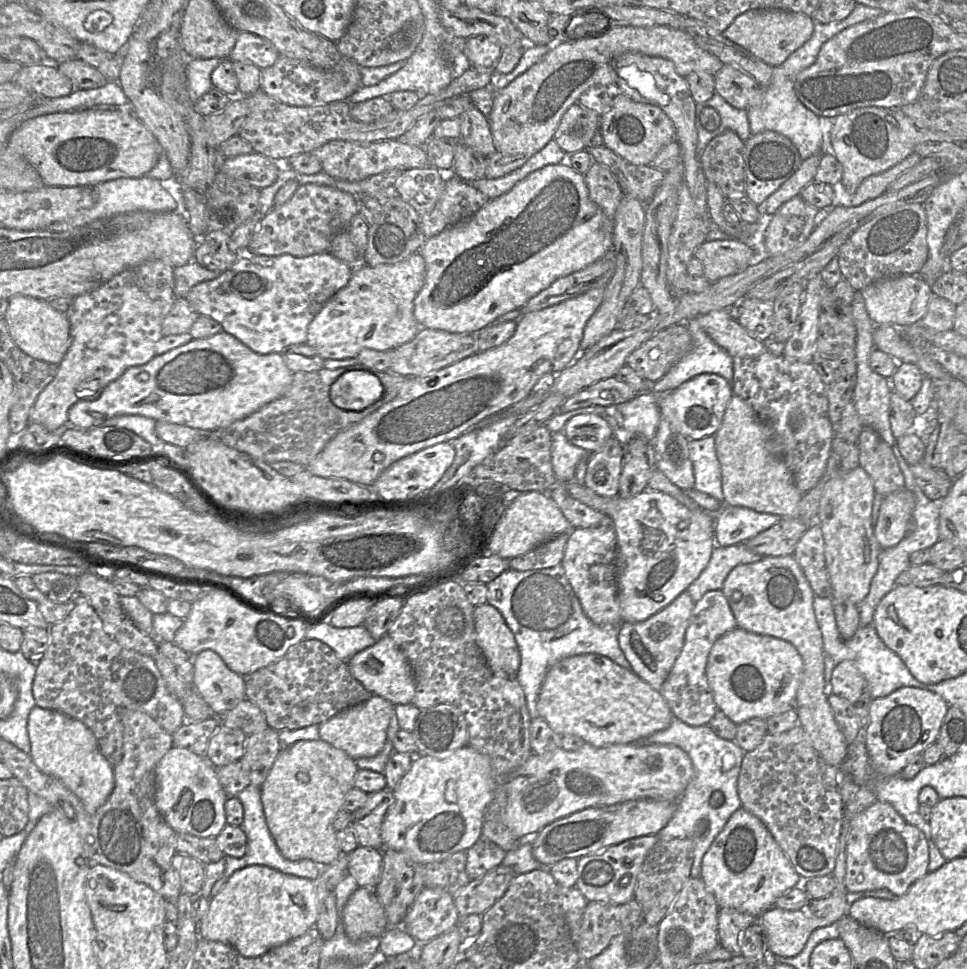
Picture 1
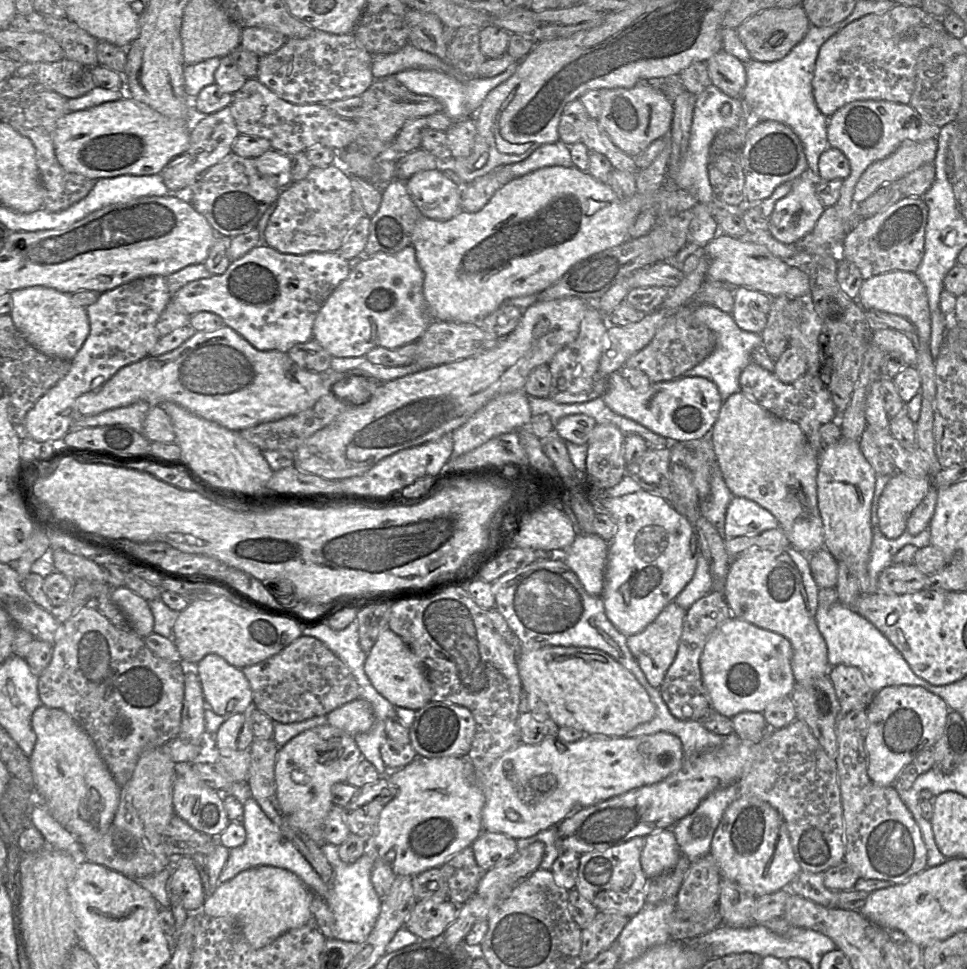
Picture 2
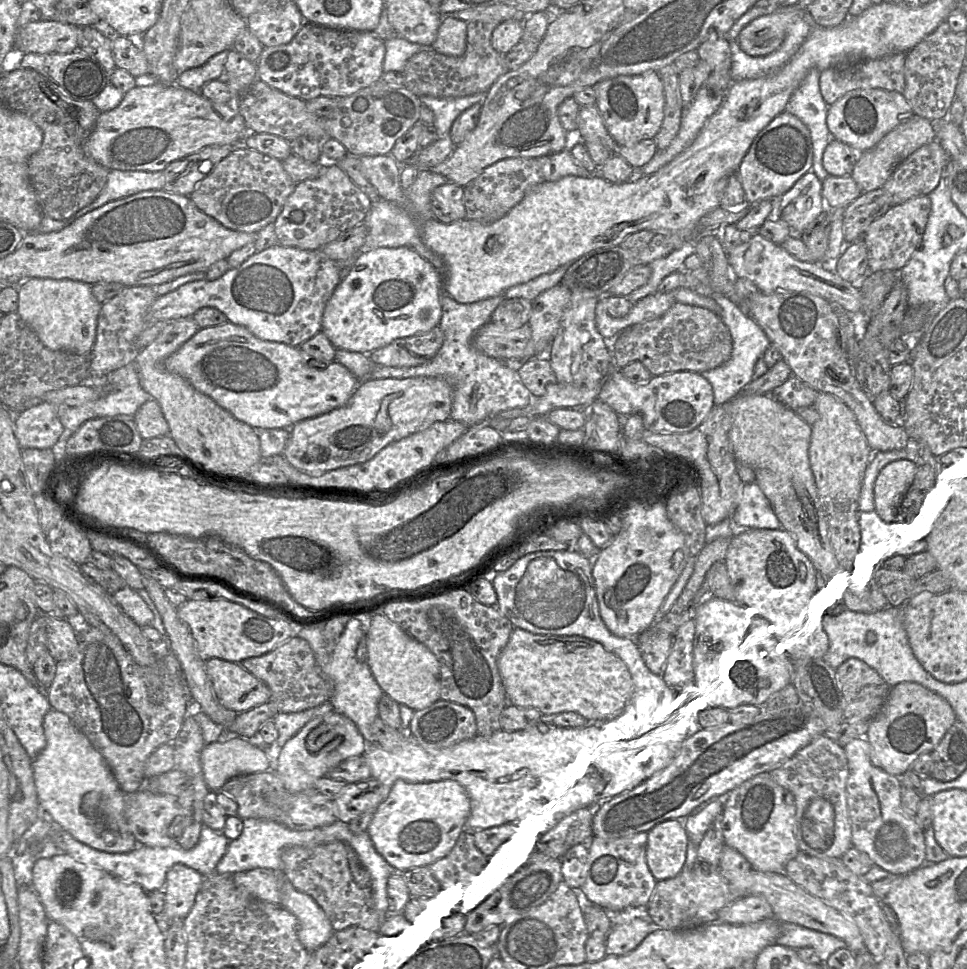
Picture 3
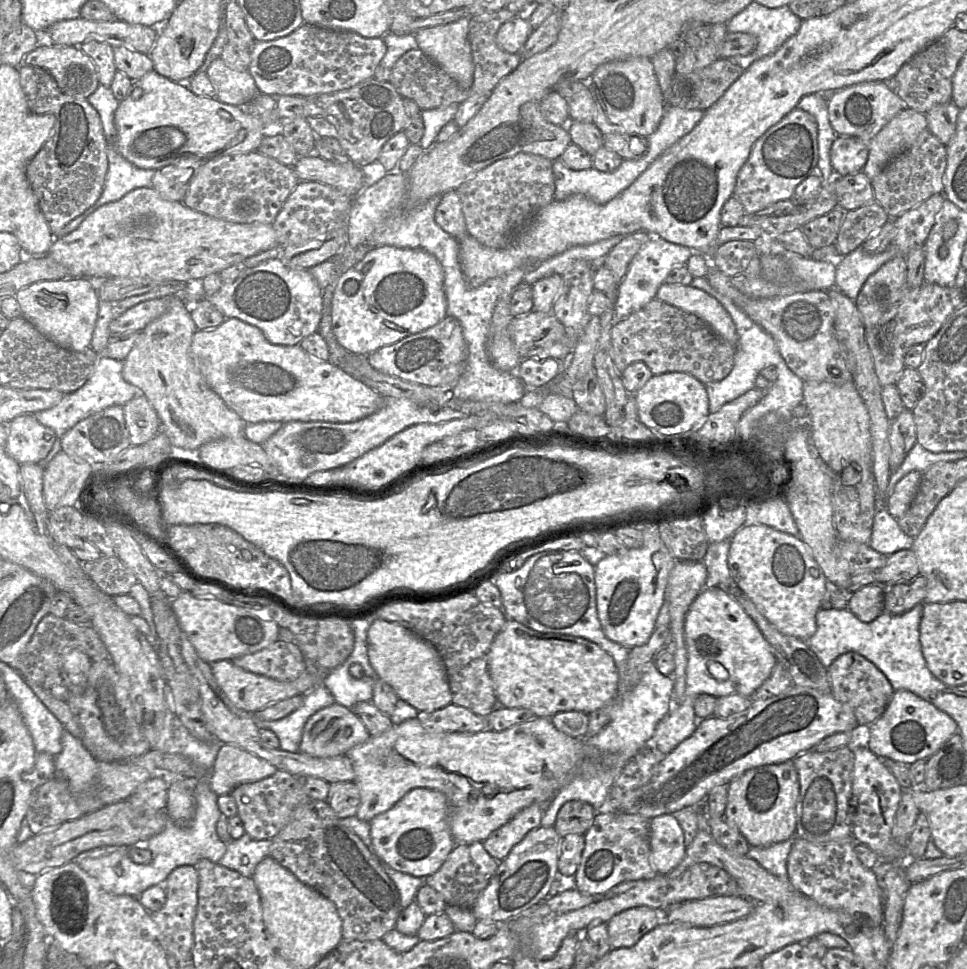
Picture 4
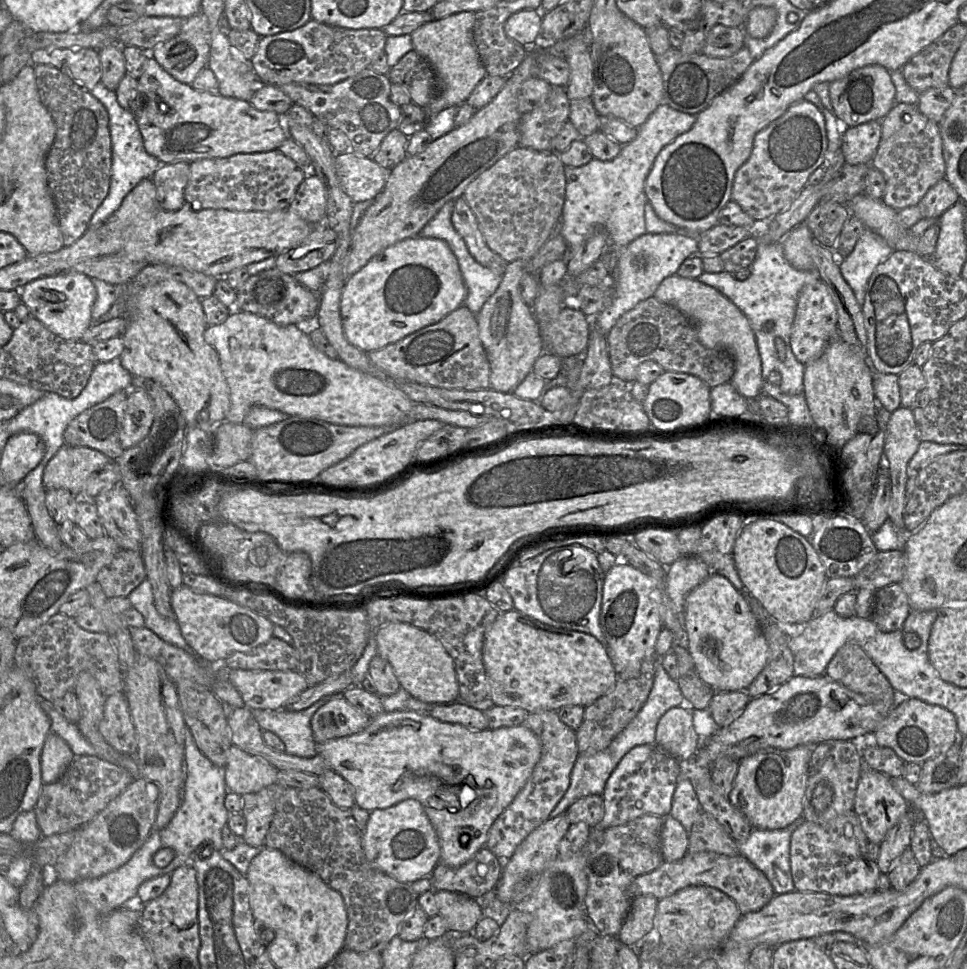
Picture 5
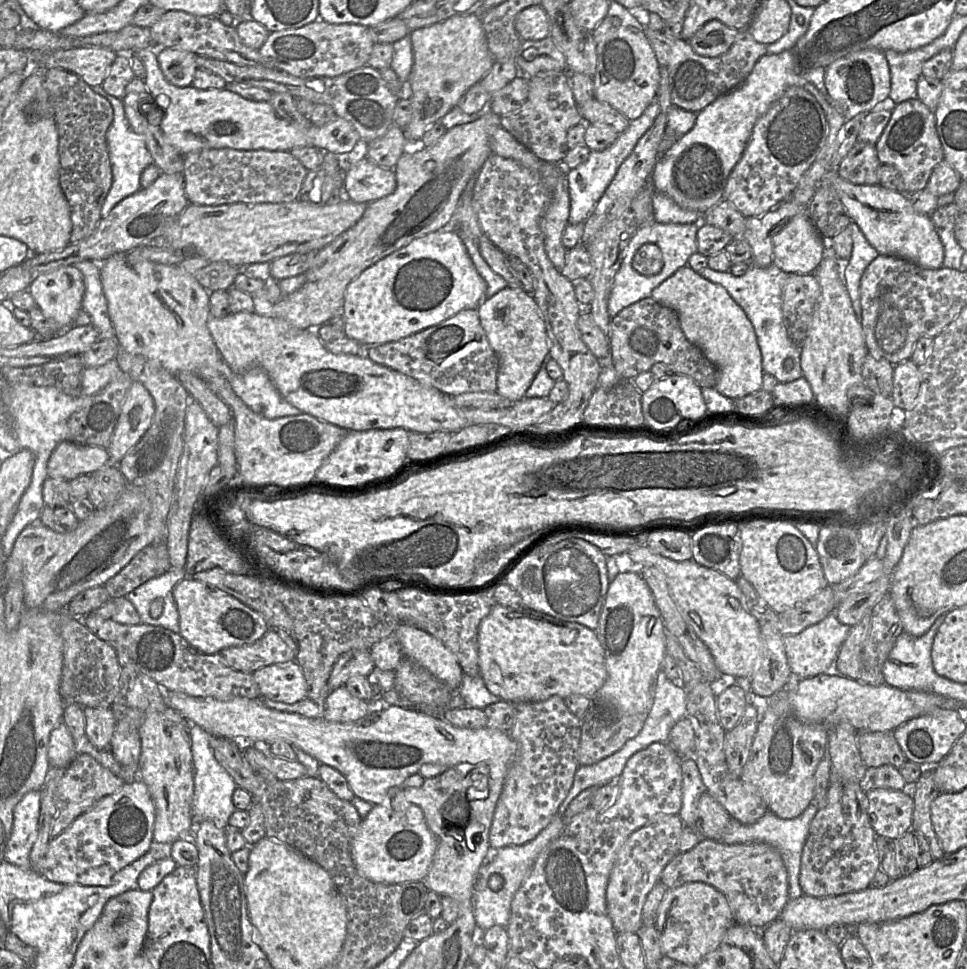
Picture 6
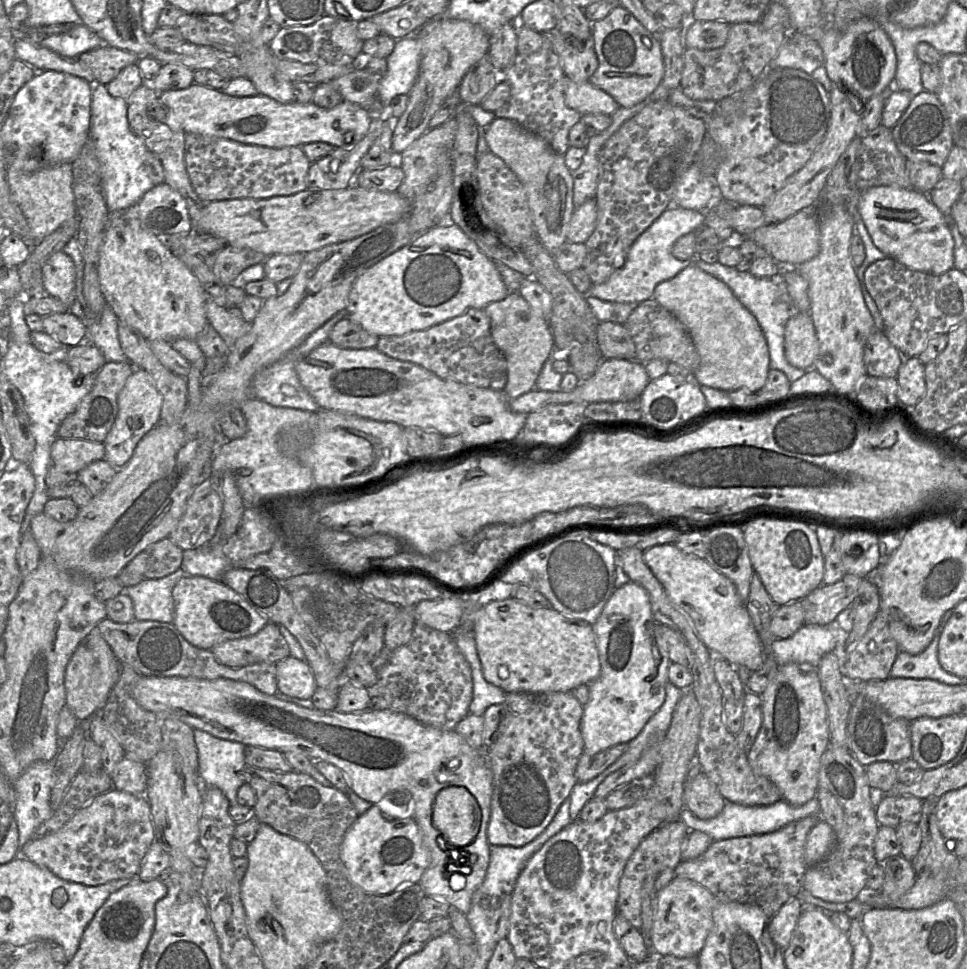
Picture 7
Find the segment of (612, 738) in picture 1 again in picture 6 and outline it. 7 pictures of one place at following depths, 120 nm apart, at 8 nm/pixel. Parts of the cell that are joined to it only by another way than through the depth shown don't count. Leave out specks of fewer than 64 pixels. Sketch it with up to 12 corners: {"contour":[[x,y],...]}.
{"contour":[[495,604],[480,675],[513,704],[592,698],[608,677],[594,630]]}

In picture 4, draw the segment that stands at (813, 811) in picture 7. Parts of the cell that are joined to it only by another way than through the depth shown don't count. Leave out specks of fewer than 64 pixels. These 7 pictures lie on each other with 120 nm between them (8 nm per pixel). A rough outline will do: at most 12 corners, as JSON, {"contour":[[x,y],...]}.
{"contour":[[793,839],[749,847],[747,856],[774,876],[789,880]]}

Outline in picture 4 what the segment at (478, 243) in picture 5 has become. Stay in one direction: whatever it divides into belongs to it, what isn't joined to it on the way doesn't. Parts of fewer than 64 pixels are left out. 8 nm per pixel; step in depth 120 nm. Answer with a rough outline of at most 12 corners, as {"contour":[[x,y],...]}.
{"contour":[[456,190],[442,195],[434,217],[457,240],[468,234]]}

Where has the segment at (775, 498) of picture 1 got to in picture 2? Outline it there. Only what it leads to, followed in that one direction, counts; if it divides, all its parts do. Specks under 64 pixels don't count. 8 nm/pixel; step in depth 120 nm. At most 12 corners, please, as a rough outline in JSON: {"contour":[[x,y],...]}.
{"contour":[[739,391],[711,438],[734,497],[823,548],[819,453]]}

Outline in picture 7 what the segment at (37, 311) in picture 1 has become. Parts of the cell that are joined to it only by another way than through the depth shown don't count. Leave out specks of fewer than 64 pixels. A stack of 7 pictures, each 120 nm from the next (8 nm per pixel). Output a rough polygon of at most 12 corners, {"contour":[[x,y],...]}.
{"contour":[[63,251],[41,267],[46,294],[70,306],[75,267]]}

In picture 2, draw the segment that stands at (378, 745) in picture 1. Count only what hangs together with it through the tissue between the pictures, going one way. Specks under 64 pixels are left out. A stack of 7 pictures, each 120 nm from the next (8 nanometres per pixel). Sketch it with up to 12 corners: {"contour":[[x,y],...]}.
{"contour":[[359,697],[334,709],[326,724],[355,736],[373,727],[375,712]]}

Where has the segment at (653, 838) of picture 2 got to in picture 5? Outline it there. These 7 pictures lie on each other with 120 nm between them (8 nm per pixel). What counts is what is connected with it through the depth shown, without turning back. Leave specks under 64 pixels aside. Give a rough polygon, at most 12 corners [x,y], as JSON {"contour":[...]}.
{"contour":[[672,816],[663,820],[666,862],[688,854],[689,834]]}

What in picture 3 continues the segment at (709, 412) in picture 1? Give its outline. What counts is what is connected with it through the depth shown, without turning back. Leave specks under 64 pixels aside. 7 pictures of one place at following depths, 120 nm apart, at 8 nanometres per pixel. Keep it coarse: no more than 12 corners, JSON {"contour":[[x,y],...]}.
{"contour":[[614,368],[598,399],[655,433],[690,432],[715,406],[694,371],[634,384]]}

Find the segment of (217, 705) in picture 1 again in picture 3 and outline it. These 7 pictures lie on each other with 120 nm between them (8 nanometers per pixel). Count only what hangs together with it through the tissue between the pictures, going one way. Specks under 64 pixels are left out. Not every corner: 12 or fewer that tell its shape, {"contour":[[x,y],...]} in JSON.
{"contour":[[240,663],[205,669],[220,703],[236,713],[270,700],[270,689]]}

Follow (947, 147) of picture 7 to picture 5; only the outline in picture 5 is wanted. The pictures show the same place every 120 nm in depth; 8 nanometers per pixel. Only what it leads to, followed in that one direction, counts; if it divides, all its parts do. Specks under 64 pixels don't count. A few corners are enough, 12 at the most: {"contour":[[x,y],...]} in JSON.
{"contour":[[918,111],[881,139],[881,200],[917,205],[945,178],[938,123]]}

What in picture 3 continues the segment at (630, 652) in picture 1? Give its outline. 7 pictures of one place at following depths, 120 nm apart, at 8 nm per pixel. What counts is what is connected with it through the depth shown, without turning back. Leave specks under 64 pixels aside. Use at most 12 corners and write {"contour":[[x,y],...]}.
{"contour":[[651,625],[635,639],[649,671],[662,678],[674,634]]}

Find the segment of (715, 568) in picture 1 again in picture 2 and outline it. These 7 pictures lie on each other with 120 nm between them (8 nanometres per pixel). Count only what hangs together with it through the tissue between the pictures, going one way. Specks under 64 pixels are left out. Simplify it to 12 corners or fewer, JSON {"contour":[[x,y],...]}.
{"contour":[[707,560],[697,561],[691,580],[673,602],[687,611],[713,590]]}

